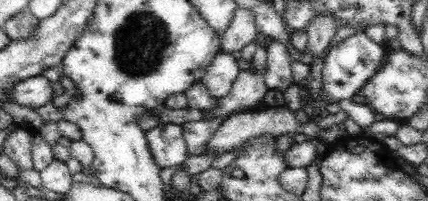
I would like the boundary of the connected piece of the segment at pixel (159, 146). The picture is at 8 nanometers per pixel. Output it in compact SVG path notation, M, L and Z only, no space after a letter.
M162 122L158 127L149 129L146 138L152 150L152 156L160 169L181 165L189 157L182 126L177 123Z

